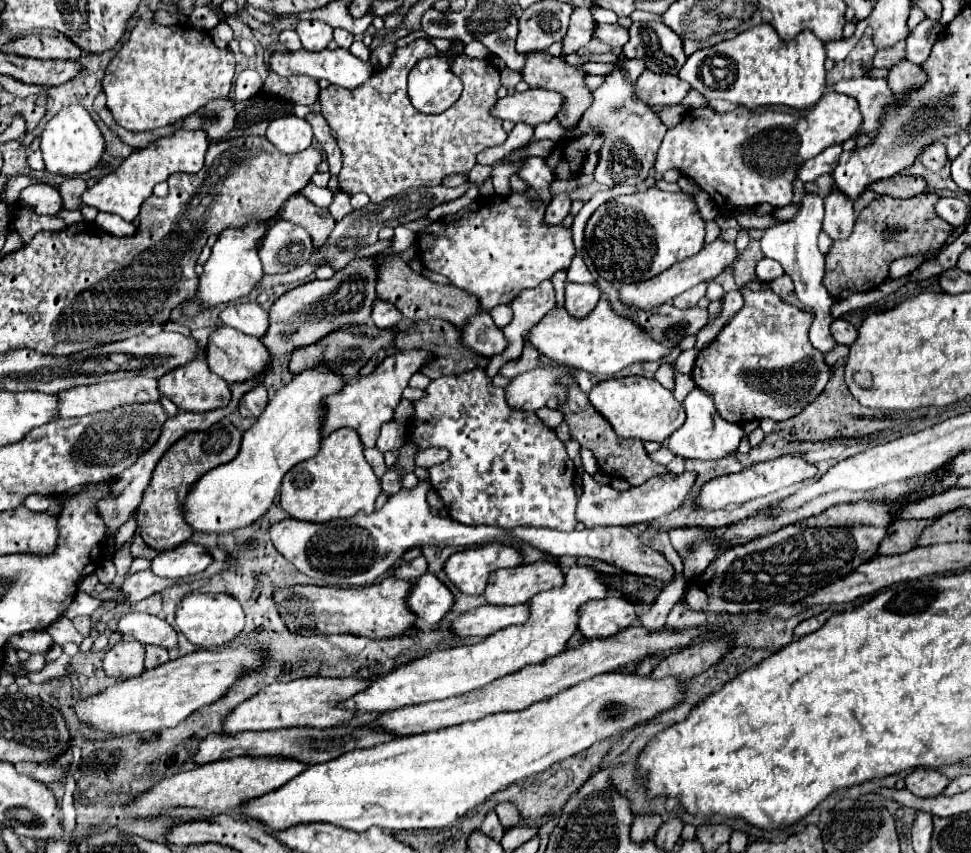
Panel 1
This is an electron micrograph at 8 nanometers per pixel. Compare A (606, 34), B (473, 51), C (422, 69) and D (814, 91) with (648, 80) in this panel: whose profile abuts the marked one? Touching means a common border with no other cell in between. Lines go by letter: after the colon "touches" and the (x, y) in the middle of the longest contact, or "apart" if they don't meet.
A: apart
B: apart
C: apart
D: touches (685, 81)

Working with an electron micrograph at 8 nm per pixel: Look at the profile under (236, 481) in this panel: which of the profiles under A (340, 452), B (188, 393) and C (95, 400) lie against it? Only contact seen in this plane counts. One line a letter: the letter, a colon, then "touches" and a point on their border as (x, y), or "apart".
A: touches (299, 463)
B: apart
C: apart

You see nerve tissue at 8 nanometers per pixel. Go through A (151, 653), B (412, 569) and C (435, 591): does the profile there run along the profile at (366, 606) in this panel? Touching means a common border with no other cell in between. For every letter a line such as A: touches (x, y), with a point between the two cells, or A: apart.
A: apart
B: touches (402, 578)
C: touches (407, 599)

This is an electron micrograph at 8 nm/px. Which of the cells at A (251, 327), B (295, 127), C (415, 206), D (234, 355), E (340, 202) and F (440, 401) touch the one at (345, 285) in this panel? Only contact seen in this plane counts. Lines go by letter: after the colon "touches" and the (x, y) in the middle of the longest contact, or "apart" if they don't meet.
A: touches (269, 324)
B: apart
C: touches (346, 264)
D: touches (267, 348)
E: apart
F: apart

